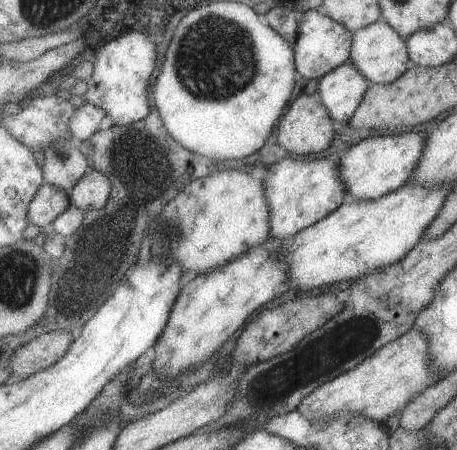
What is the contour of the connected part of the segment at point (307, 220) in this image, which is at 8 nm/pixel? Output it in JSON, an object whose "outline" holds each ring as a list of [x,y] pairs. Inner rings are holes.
{"outline":[[[334,156],[322,160],[302,157],[281,160],[267,170],[263,183],[271,212],[271,234],[280,243],[287,243],[301,230],[325,219],[350,200]]]}

